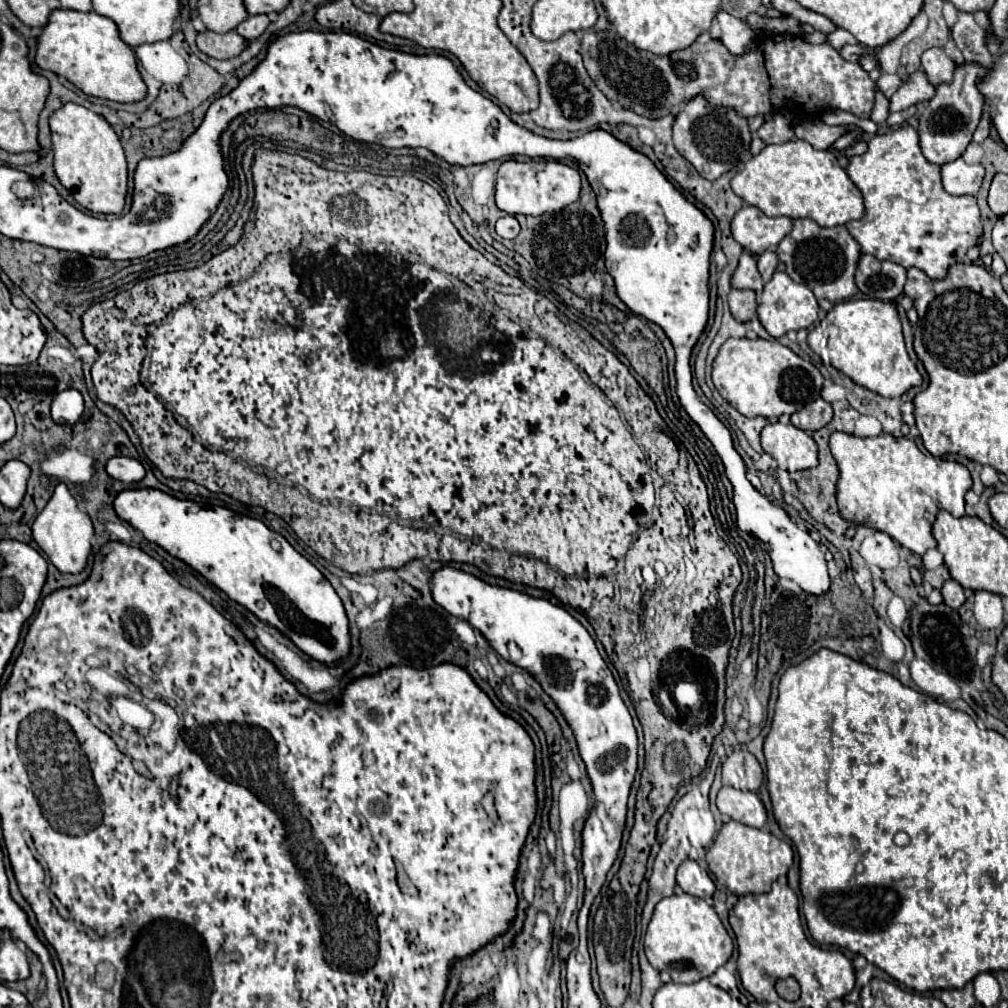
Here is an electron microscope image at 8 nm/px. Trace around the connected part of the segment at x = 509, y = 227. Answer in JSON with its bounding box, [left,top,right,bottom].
[495,217,519,239]

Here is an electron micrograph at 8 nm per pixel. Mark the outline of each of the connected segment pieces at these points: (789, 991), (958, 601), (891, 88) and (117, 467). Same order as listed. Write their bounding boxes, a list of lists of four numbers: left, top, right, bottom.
[[775,977,800,996],[941,579,965,609],[876,74,904,99],[107,457,145,483]]

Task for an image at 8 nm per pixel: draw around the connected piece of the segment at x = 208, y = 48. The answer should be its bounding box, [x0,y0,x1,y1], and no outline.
[197,31,247,59]

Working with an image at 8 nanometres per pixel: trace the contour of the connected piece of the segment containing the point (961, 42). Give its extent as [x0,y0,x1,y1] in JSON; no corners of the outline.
[951,13,993,67]

